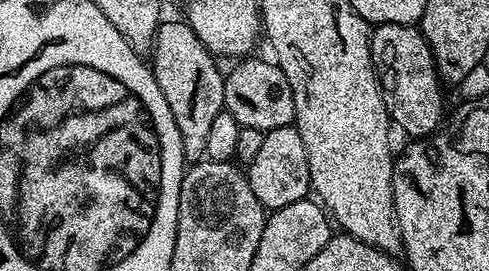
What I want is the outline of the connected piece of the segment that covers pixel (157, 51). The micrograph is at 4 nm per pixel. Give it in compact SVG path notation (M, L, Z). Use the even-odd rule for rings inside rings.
M160 20L155 43L149 54L149 64L151 74L157 79L157 87L161 87L161 95L165 95L165 103L169 103L169 111L173 111L177 131L181 131L183 156L188 162L194 163L206 158L205 142L213 119L224 112L225 73L215 66L215 54L206 49L201 39L197 39L193 27L186 20L178 20Z

